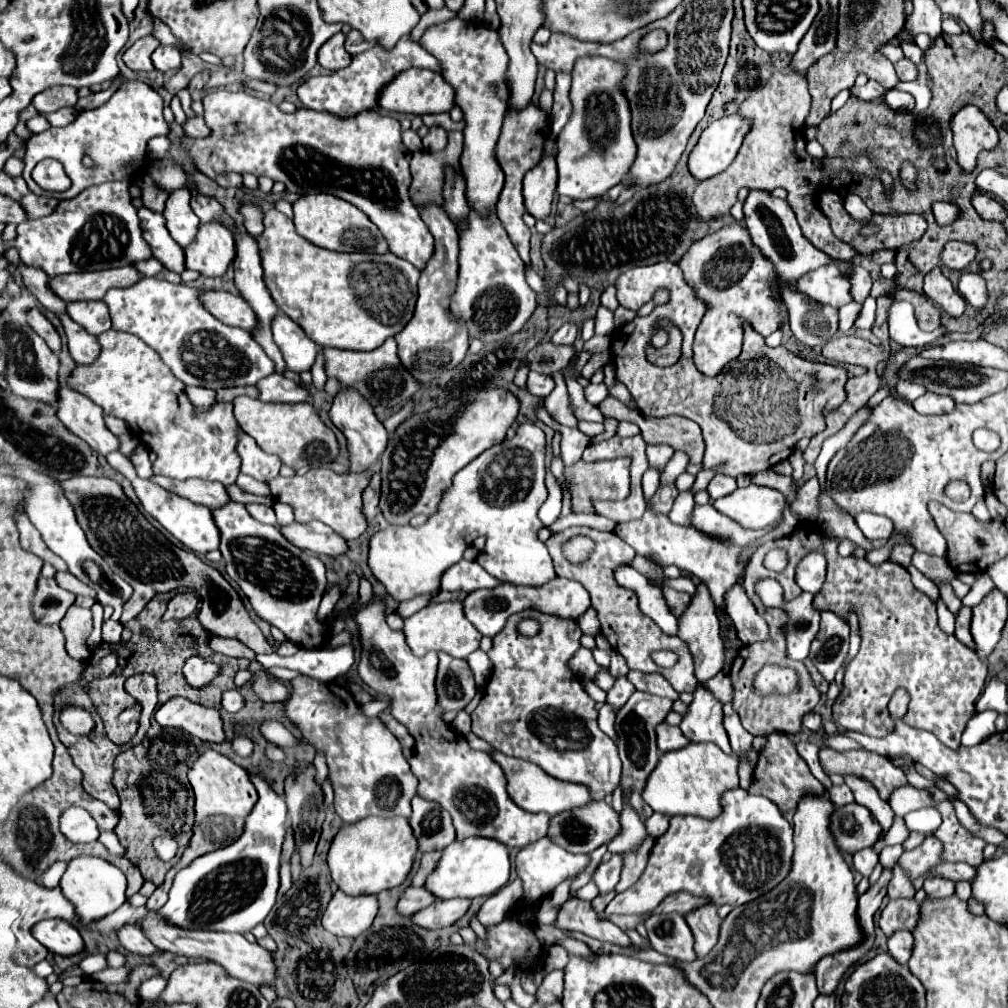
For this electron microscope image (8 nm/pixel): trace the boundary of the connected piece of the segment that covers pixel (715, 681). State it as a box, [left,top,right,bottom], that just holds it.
[702,671,732,703]

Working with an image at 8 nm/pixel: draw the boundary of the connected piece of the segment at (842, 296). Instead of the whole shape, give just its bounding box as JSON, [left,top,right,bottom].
[798,265,852,307]

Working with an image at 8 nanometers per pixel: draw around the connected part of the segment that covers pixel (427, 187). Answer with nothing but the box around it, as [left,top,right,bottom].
[410,131,462,205]

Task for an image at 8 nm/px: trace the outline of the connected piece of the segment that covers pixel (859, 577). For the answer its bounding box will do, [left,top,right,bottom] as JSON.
[814,537,988,751]

